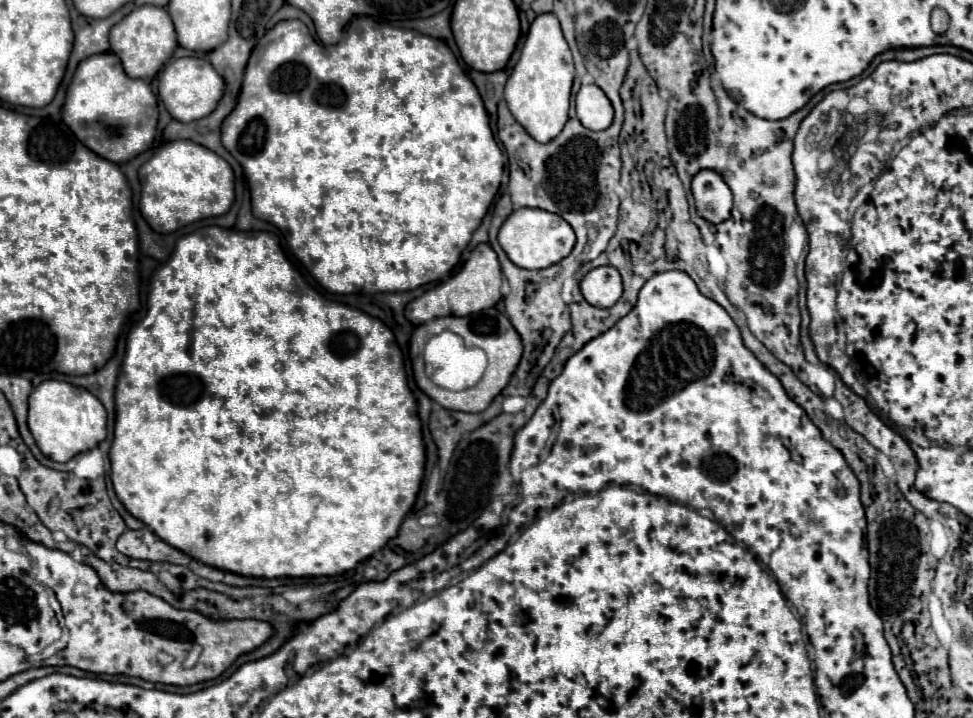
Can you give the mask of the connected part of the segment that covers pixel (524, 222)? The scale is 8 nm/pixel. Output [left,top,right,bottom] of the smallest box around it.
[498,208,576,270]

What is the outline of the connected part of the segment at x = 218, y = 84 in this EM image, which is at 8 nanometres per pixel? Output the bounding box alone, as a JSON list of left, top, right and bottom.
[158,58,226,122]

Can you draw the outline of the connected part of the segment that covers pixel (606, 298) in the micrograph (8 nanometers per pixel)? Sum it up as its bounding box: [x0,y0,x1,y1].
[580,266,622,308]

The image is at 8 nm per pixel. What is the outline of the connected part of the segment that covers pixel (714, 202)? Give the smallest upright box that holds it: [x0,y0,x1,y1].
[692,170,732,224]

